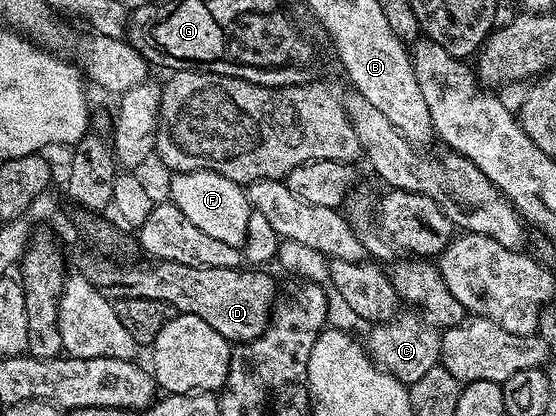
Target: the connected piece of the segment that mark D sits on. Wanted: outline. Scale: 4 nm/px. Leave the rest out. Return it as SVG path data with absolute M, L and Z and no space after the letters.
M173 260L150 264L119 264L103 261L99 285L114 300L130 297L154 298L164 301L177 313L194 313L209 323L229 342L248 343L268 327L276 296L276 282L262 270L242 270L241 267L192 267Z

